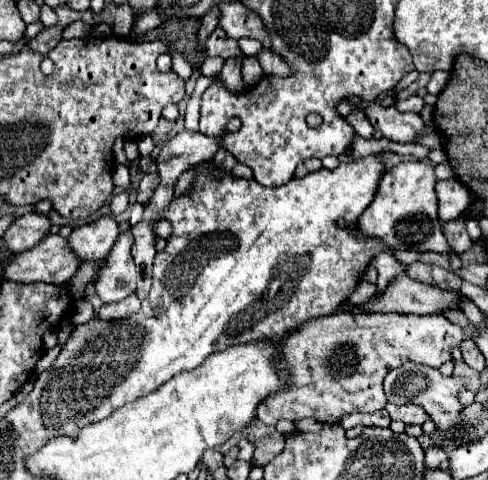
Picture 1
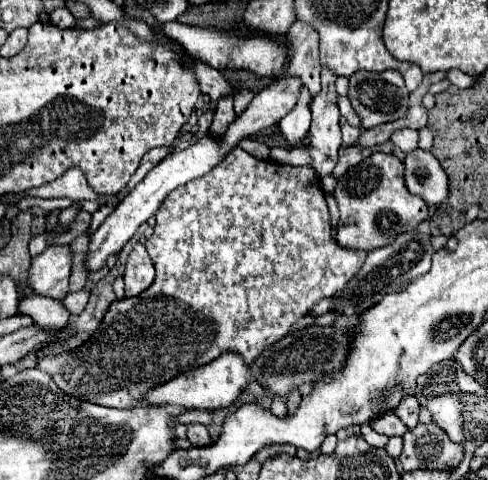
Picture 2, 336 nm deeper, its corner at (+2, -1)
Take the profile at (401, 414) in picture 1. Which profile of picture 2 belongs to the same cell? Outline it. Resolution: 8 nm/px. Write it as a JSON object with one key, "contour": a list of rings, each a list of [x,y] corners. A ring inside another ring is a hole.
{"contour":[[[406,397],[400,407],[394,409],[394,413],[402,419],[402,423],[410,429],[418,425],[418,413],[420,413],[420,403],[416,397]]]}

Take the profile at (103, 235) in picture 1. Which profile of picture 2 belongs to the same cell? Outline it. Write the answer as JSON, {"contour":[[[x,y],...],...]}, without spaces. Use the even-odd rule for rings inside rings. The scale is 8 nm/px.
{"contour":[[[48,247],[40,255],[32,257],[32,265],[28,269],[28,285],[34,293],[64,299],[68,295],[68,277],[70,277],[72,255],[70,247]]]}

